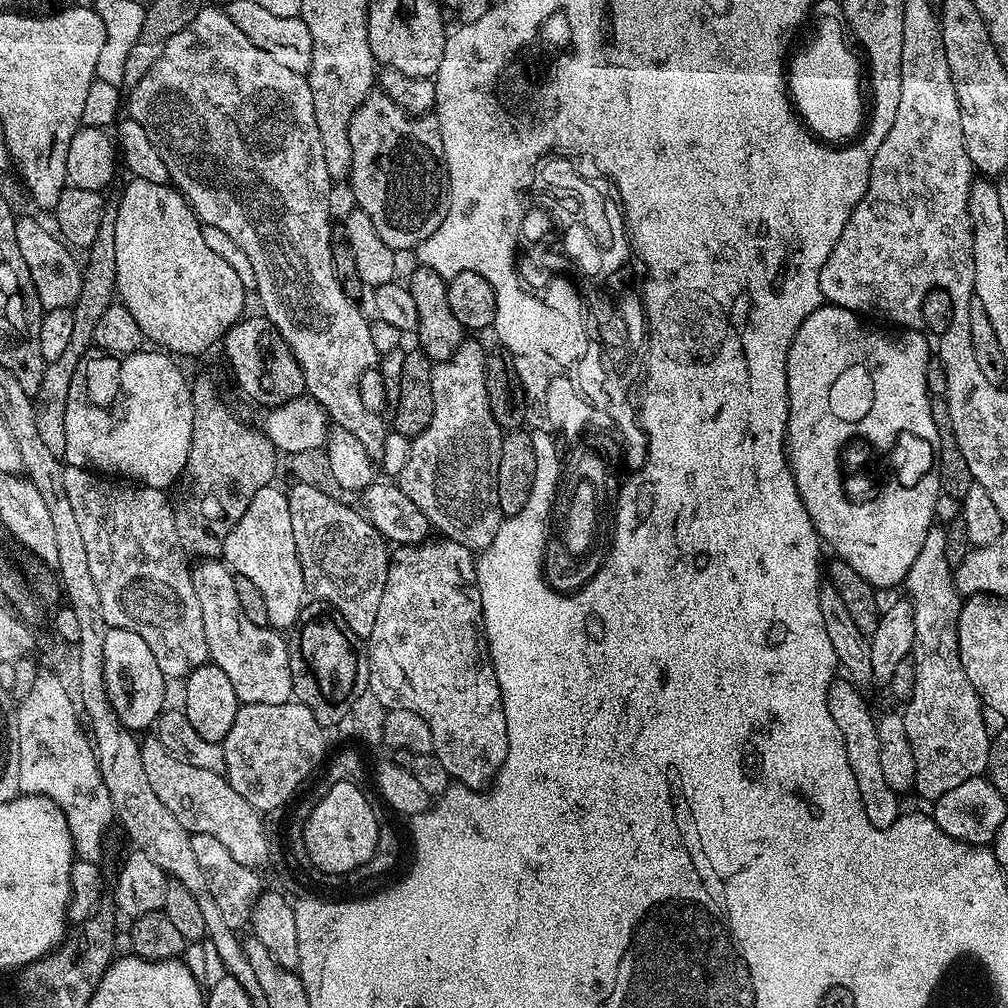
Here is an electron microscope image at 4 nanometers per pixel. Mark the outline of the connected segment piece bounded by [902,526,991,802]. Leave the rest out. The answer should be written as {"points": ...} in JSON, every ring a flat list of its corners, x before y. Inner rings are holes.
{"points":[[934,526,928,531,926,542,922,542,922,550,918,550,918,558,914,558,906,581,906,596,911,603,914,618,914,642,910,659,916,668,916,681,914,694,903,705,902,715,906,722,906,738,910,738,910,750,914,750,915,791,933,802,946,794,946,790,954,790,954,786,962,786,962,782,975,776,984,776,991,746,990,731,984,721,986,709,974,686,970,686,966,670,962,670,962,658,958,650,958,614,962,597,956,589,954,570,946,562,947,533,948,529,944,526]]}

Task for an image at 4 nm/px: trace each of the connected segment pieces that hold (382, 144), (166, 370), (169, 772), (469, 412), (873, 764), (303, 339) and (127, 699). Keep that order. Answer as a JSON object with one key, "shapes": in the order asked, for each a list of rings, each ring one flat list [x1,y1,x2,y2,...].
{"shapes":[[[383,94,368,96,358,106,354,118,350,118,350,158,352,159,352,196,355,207,370,214,370,222,382,234,386,246,403,250,415,249,438,226,448,209,448,170,442,150,440,127,431,115,409,116,394,101]],[[160,350,148,351,121,357,89,354,78,362,66,405,66,448,62,457,65,465,93,468,112,478,127,478,145,488,165,490,171,489,171,484,173,487,183,476,194,430,192,388,171,355]],[[155,738,141,739,140,749,142,767,146,769,146,778,154,794,158,794,162,806,182,822,189,834,197,832,218,838,218,842,230,850,230,855,247,868,260,870,267,865,269,840,263,829,262,815,228,784,221,773,190,766,190,762,179,760]],[[472,338,465,339,448,360,433,363,433,417,430,424,411,439,409,460,398,477,400,489,426,514,429,525,441,537,473,550,483,550,494,542,502,517,498,506,498,458,502,454,502,429,491,413,486,392,485,349]],[[837,678,828,686,828,705,830,718,834,718,836,735,846,742,846,758,850,762,850,770,854,770,854,782,858,782,858,794,862,798,862,806,866,810,866,818,876,828,890,827,901,816,902,807,898,801,898,793,890,790,886,778,882,774,880,755,878,755,877,717,872,716,868,704,859,687,847,678]],[[205,6,201,8,198,18,186,26,186,30,178,30,174,38,166,42,166,50,162,50,162,58,146,70,142,82,134,86,126,96,126,112,131,119,137,120,146,130,150,142,163,155,164,163,168,165,170,180,173,185,188,187,186,199,192,211,196,213,197,220,201,225,209,224,218,226,225,234,230,234,242,250,246,250,246,258,254,266,254,278,256,279,255,295,260,295,260,304,263,315,282,334,286,346,298,358,298,366,302,366,304,375,304,386,307,395,321,405,326,411,329,421,337,427,350,430,358,442,374,458,380,458,383,454,383,442,389,434,390,428,386,423,386,401,384,398,384,387,382,386,382,374,380,373,381,353,376,351,373,339,370,338,369,317,364,317,356,307,357,301,346,298,342,286,338,286,338,278,334,274,334,262,332,261,332,188,334,181,330,178,330,170,326,170,326,158,322,155,322,134,318,134,318,122,314,122,314,98,310,94,305,73,295,72,287,66,282,66,266,50,258,50,234,22,224,12,223,7,211,8]],[[109,628,106,634,104,673,108,697,116,707,116,713,124,727,133,730,151,729,166,708,166,703,164,704,166,677,162,670,158,670,158,658,154,658,150,646,146,646,146,642,142,642,142,637,134,634,134,630]]]}

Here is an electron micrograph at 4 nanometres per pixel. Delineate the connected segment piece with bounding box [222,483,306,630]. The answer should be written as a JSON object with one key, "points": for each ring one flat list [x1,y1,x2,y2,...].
{"points":[[270,483,254,498,250,506,224,543,222,559,236,576,250,578,266,601,268,623,277,630,295,628,306,603,306,589,302,578,302,566,298,562,298,550,294,546,293,523,290,522,290,502,287,491]]}

